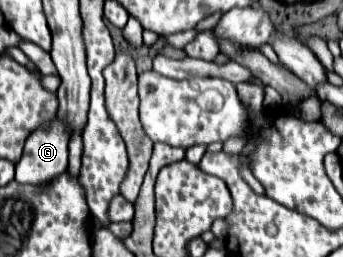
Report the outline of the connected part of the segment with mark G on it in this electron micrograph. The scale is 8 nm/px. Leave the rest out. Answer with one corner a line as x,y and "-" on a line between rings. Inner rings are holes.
56,118
50,128
34,132
24,146
24,154
16,164
16,178
22,184
50,184
52,176
60,176
68,166
68,128

